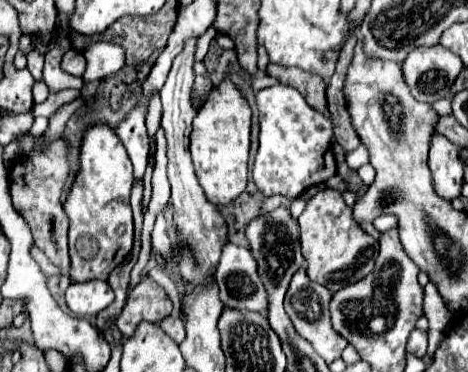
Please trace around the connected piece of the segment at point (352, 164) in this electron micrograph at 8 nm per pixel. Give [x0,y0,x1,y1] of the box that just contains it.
[345,145,369,169]

